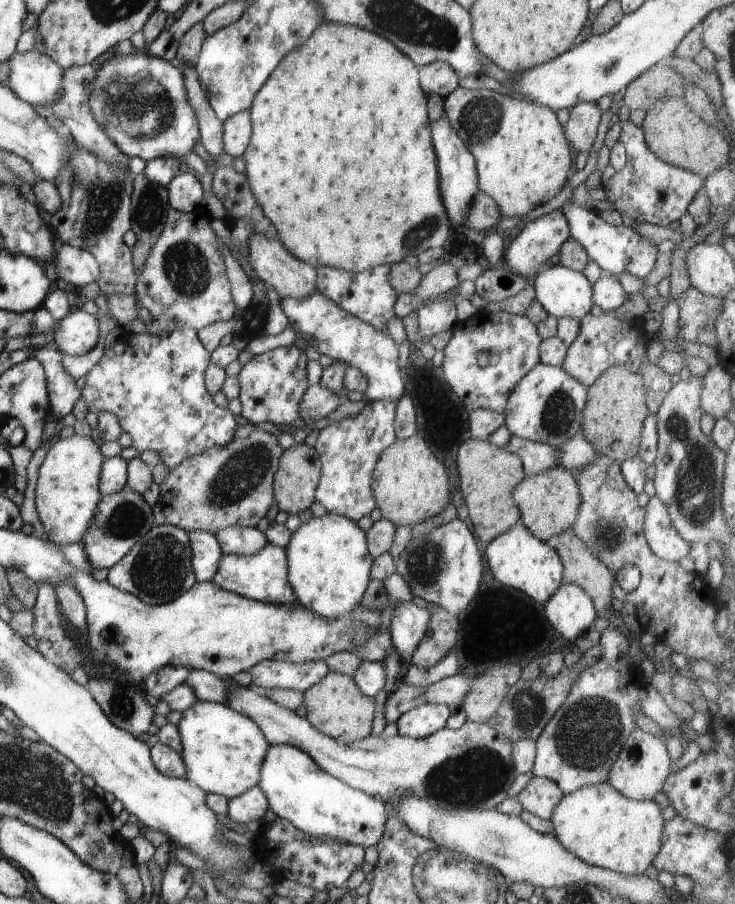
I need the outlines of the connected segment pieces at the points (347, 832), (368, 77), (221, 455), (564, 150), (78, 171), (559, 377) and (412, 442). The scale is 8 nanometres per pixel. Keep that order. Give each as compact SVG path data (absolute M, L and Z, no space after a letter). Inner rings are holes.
M289 744L270 745L257 785L277 817L318 838L340 839L364 848L378 844L385 831L387 809L382 801L330 776L309 754Z
M326 21L314 30L302 48L291 50L282 58L276 70L255 94L248 110L253 131L243 154L247 185L263 215L274 225L278 240L298 260L311 264L315 269L325 266L358 274L378 265L392 265L406 256L418 256L430 247L444 246L450 234L450 223L438 194L437 158L430 138L432 130L427 111L428 96L418 84L421 68L402 54L394 44L376 33L354 25Z
M248 423L236 429L234 438L226 446L211 446L208 450L183 460L177 467L169 469L163 482L159 484L157 504L162 507L164 524L185 531L205 530L210 534L229 526L256 527L258 521L266 516L266 512L275 502L273 478L283 452L275 435Z
M458 86L443 99L445 117L474 155L479 190L497 202L503 218L526 216L530 210L552 200L567 184L574 171L575 153L564 136L563 124L558 121L556 111L493 89Z
M65 129L62 130L62 136L71 148L71 155L55 180L62 206L50 218L48 227L63 243L86 249L94 255L100 269L96 283L103 294L134 296L137 272L133 265L131 248L122 238L131 229L131 196L135 174L122 163L113 165L85 149Z
M538 363L511 390L505 411L503 412L505 424L509 432L514 436L524 440L538 441L556 448L567 438L572 438L581 432L582 413L587 398L587 386L572 378L562 367Z
M417 432L407 439L397 438L379 454L371 487L378 510L395 525L424 522L440 514L451 502L446 467Z

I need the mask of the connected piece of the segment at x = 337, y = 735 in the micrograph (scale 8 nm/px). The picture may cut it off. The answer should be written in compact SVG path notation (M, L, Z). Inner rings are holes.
M329 672L303 693L303 704L307 710L305 717L322 734L343 744L362 740L362 738L371 734L372 720L374 720L374 712L376 712L375 700L366 696L356 686L351 676Z

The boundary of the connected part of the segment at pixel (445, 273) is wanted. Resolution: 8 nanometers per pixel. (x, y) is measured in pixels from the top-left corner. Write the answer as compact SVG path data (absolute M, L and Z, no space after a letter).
M448 259L435 264L435 267L426 275L422 275L420 283L415 288L413 301L415 303L438 296L445 293L450 288L459 286L460 281L457 277L457 268L455 268Z

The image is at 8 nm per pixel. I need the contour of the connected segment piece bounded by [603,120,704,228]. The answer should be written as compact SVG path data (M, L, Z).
M624 121L619 141L624 144L626 164L605 183L606 202L612 204L622 216L638 223L667 227L686 214L690 203L703 188L704 179L690 171L675 167L658 158L646 144L643 128L631 121Z

